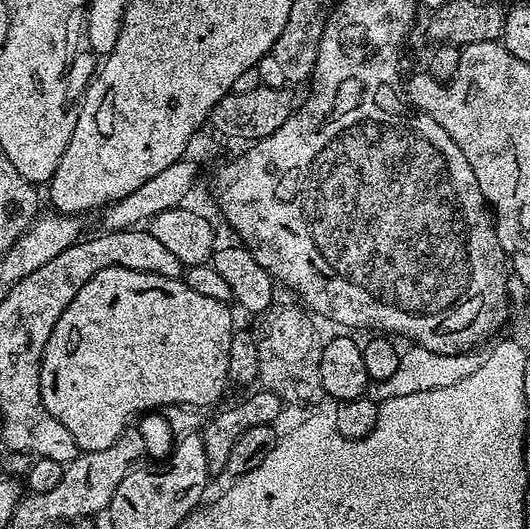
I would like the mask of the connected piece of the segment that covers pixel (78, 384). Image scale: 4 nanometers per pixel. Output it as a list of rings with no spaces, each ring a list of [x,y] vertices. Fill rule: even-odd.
[[[105,267],[95,277],[75,293],[71,305],[59,317],[55,329],[45,346],[45,352],[41,358],[41,376],[39,385],[41,386],[41,396],[43,405],[47,405],[47,413],[55,417],[67,428],[67,433],[75,437],[78,448],[81,451],[98,451],[107,449],[107,445],[116,444],[122,438],[121,434],[125,431],[125,426],[129,423],[129,418],[140,416],[142,413],[152,412],[154,409],[167,409],[172,405],[185,404],[200,409],[208,409],[221,394],[224,393],[225,387],[230,386],[229,381],[229,354],[231,353],[231,337],[235,330],[233,324],[233,315],[228,311],[229,308],[224,302],[213,300],[211,297],[197,293],[195,289],[189,288],[181,279],[168,279],[159,277],[155,273],[146,271],[136,271],[126,267]]]

